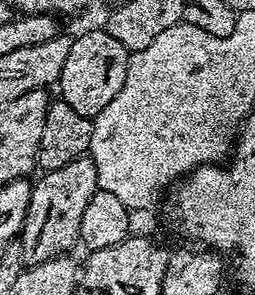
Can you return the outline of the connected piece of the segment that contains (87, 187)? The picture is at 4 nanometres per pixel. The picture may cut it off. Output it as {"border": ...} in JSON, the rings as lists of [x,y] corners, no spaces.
{"border":[[[87,154],[74,158],[74,162],[58,170],[44,172],[41,177],[40,181],[32,184],[30,206],[18,237],[23,259],[29,265],[42,264],[56,256],[71,253],[71,248],[80,244],[82,214],[98,190],[98,170]]]}

